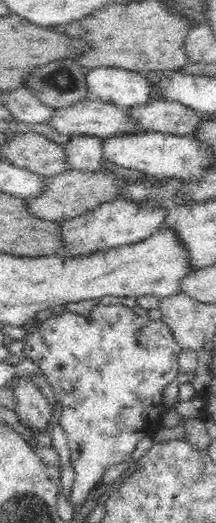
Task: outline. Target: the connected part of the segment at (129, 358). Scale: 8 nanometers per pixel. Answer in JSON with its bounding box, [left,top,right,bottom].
[22,303,181,507]

